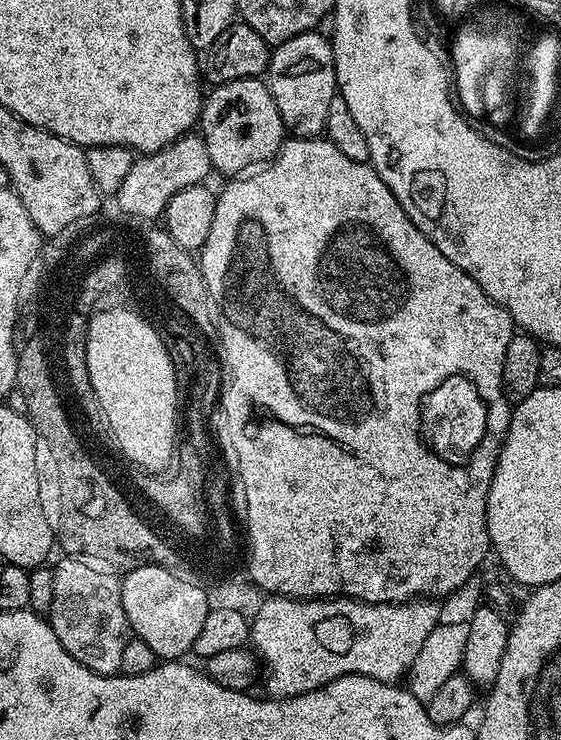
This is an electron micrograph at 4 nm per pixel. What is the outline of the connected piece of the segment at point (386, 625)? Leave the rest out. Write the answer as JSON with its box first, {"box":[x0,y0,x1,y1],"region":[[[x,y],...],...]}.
{"box":[250,595,442,698],"region":[[[269,595],[267,598],[264,598],[264,601],[260,604],[260,609],[256,612],[256,617],[253,615],[250,620],[250,648],[253,653],[262,661],[263,667],[264,664],[268,667],[268,677],[264,680],[264,688],[269,697],[272,698],[287,698],[290,696],[301,696],[302,694],[306,694],[307,692],[313,692],[315,688],[321,688],[322,686],[326,686],[331,682],[331,680],[337,680],[338,678],[342,678],[343,676],[365,676],[366,678],[374,678],[375,680],[382,680],[385,682],[396,682],[399,681],[399,676],[402,677],[409,671],[412,663],[415,658],[418,656],[418,652],[422,648],[422,644],[426,642],[426,638],[430,636],[430,632],[434,630],[437,624],[441,623],[442,616],[440,616],[440,608],[436,602],[429,602],[424,598],[417,598],[411,602],[405,602],[403,604],[365,604],[362,600],[350,600],[347,598],[293,598],[290,596],[274,596]]]}

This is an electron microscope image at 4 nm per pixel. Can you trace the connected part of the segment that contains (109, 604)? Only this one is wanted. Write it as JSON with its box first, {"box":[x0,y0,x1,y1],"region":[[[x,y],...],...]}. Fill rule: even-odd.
{"box":[46,558,130,676],"region":[[[64,558],[60,565],[55,565],[52,577],[54,602],[46,616],[54,634],[58,634],[58,642],[62,642],[79,664],[94,670],[99,676],[117,675],[122,666],[122,650],[126,650],[126,642],[130,639],[126,610],[122,606],[121,577],[115,571],[105,570],[84,558]]]}

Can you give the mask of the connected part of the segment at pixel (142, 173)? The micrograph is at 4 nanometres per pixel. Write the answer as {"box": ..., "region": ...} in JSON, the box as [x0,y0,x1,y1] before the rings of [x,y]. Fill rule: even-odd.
{"box":[115,134,214,216],"region":[[[189,134],[175,140],[170,146],[166,146],[157,152],[150,152],[141,155],[134,162],[134,166],[130,166],[130,174],[126,174],[126,179],[122,181],[122,186],[118,186],[115,197],[120,199],[124,208],[130,212],[138,212],[144,216],[151,216],[159,212],[161,209],[166,209],[166,199],[176,191],[186,190],[187,187],[192,187],[195,184],[203,184],[209,178],[208,175],[213,175],[214,169],[210,162],[210,154],[204,145],[204,138],[199,134]]]}

